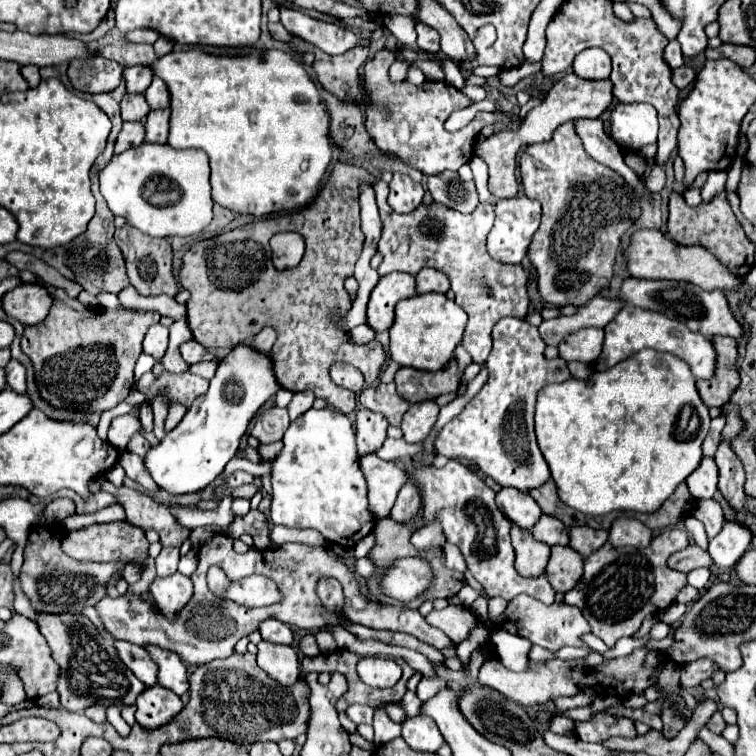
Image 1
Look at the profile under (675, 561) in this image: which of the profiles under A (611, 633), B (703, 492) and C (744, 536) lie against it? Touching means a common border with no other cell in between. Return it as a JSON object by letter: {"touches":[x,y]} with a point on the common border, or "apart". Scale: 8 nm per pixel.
{"A":{"touches":[673,554]},"B":"apart","C":{"touches":[711,556]}}

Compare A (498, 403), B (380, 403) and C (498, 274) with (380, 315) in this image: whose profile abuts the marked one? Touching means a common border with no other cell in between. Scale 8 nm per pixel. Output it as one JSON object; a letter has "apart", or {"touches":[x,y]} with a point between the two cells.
{"A":"apart","B":"apart","C":{"touches":[398,271]}}

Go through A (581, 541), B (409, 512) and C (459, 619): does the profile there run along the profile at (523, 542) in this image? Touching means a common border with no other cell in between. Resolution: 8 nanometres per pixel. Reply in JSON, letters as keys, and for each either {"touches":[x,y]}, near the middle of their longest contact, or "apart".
{"A":"apart","B":"apart","C":"apart"}

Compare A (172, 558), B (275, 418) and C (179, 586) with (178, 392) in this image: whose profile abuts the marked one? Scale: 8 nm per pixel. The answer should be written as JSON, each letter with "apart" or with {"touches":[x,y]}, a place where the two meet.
{"A":"apart","B":"apart","C":"apart"}

